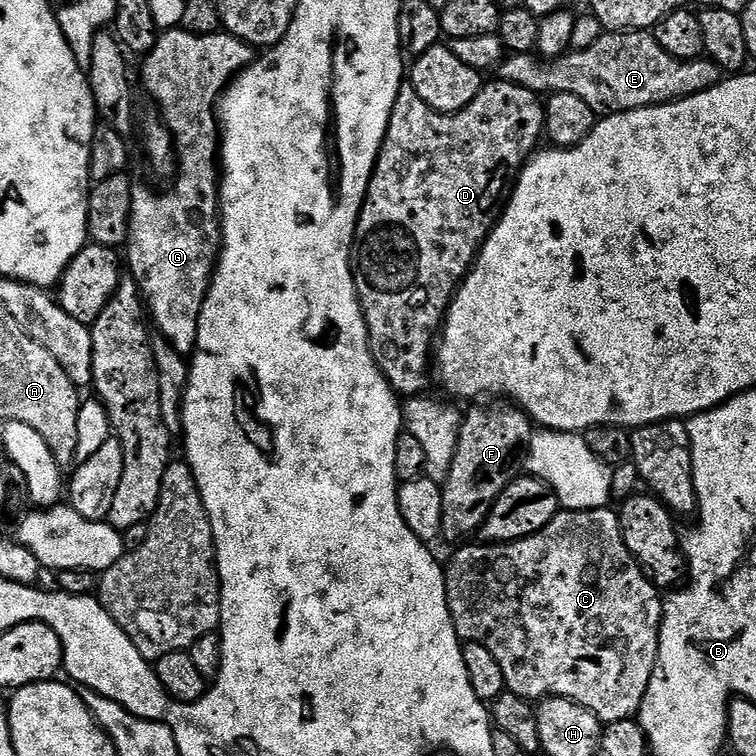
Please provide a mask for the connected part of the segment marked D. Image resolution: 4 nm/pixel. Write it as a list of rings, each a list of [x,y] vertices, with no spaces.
[[[499,78],[493,80],[493,84],[485,83],[481,87],[478,98],[474,98],[474,102],[470,102],[470,106],[466,106],[461,112],[449,113],[435,112],[433,108],[426,106],[426,102],[422,102],[422,98],[418,98],[411,82],[401,84],[398,98],[394,102],[394,110],[390,114],[390,122],[380,147],[380,153],[376,159],[376,165],[372,171],[370,186],[364,196],[364,205],[360,208],[360,217],[356,223],[356,237],[352,239],[352,277],[356,283],[356,293],[360,299],[362,314],[368,327],[368,345],[372,351],[374,362],[380,367],[380,373],[388,380],[392,391],[404,398],[419,397],[423,393],[420,391],[427,386],[428,376],[424,371],[428,368],[428,360],[430,368],[430,349],[441,331],[448,304],[455,296],[460,281],[472,271],[472,266],[476,263],[476,255],[479,254],[481,246],[484,245],[484,239],[492,231],[492,227],[496,224],[502,211],[502,201],[509,195],[521,168],[532,159],[537,151],[536,143],[545,135],[545,105],[542,103],[541,97],[517,84],[511,84]]]

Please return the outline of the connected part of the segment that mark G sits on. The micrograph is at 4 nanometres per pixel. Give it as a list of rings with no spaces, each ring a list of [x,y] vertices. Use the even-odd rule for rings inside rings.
[[[168,30],[157,35],[156,44],[143,57],[144,88],[157,104],[158,115],[170,130],[178,165],[172,189],[155,192],[144,184],[137,183],[132,190],[130,230],[126,245],[126,268],[131,279],[140,288],[147,315],[158,333],[178,355],[191,357],[198,338],[198,318],[204,305],[212,276],[216,273],[216,261],[220,259],[220,121],[218,105],[225,88],[243,68],[254,59],[251,44],[230,36],[221,30],[209,36],[190,34],[183,30]]]

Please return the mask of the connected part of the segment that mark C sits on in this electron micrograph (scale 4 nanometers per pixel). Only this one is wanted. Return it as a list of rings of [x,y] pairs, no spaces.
[[[611,507],[595,508],[585,512],[561,510],[546,527],[538,530],[538,534],[521,540],[511,540],[509,544],[479,543],[457,547],[460,549],[453,554],[452,561],[446,564],[444,581],[448,595],[448,609],[452,615],[454,630],[460,635],[461,641],[486,646],[486,650],[494,654],[498,666],[502,666],[505,689],[518,694],[526,701],[539,702],[550,696],[561,696],[590,710],[590,714],[600,719],[601,725],[633,719],[639,713],[646,690],[650,686],[650,678],[656,669],[660,645],[660,619],[664,617],[664,600],[661,589],[644,575],[644,571],[630,554],[622,538],[619,515]]]

